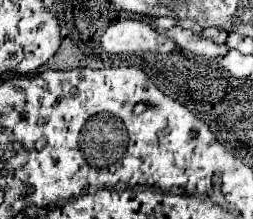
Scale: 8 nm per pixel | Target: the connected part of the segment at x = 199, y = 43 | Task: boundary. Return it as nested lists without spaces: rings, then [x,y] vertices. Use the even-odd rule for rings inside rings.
[[[172,27],[172,29],[166,29],[164,35],[168,39],[172,39],[178,47],[182,49],[188,49],[196,55],[206,55],[206,57],[218,57],[220,53],[226,53],[228,47],[226,45],[216,45],[212,43],[210,39],[190,31],[190,29],[182,29],[182,27]]]

